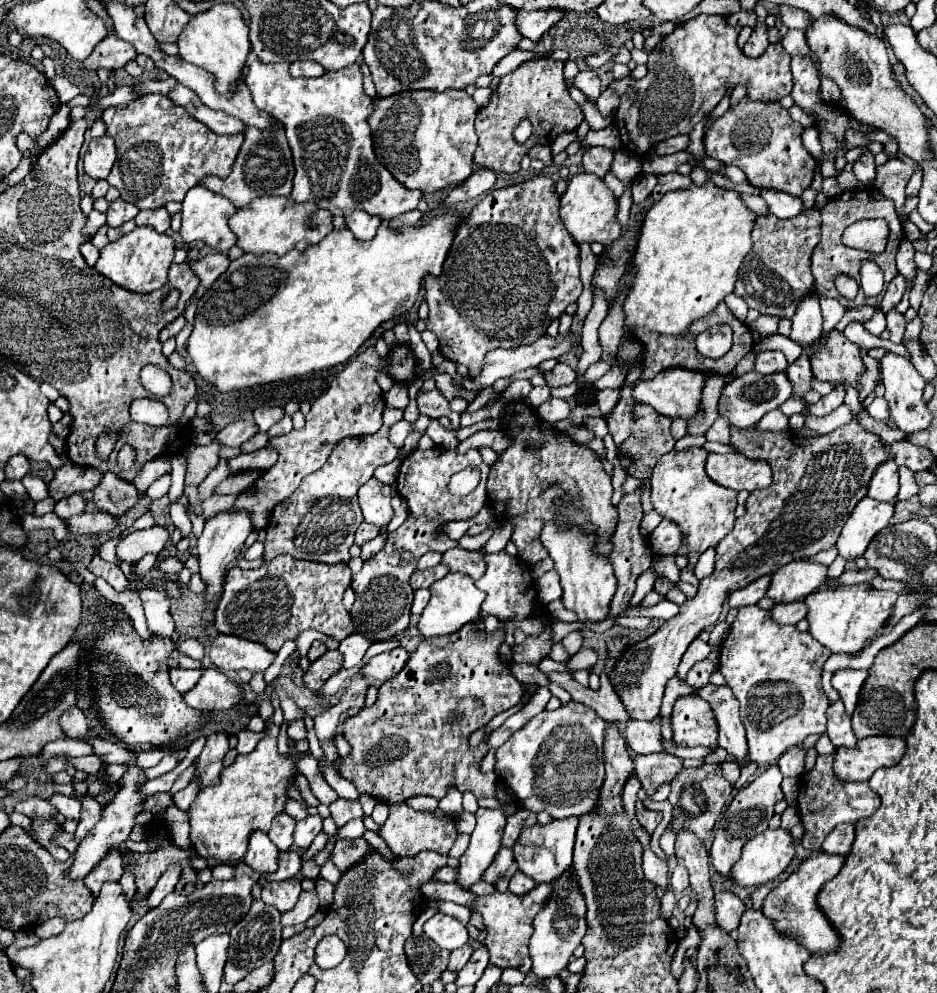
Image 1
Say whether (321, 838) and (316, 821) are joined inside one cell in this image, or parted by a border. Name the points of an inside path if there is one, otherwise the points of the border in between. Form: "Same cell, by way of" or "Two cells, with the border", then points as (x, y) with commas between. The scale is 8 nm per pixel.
Two cells, with the border (302, 852), (309, 849), (311, 844), (313, 844), (315, 837), (322, 830)

